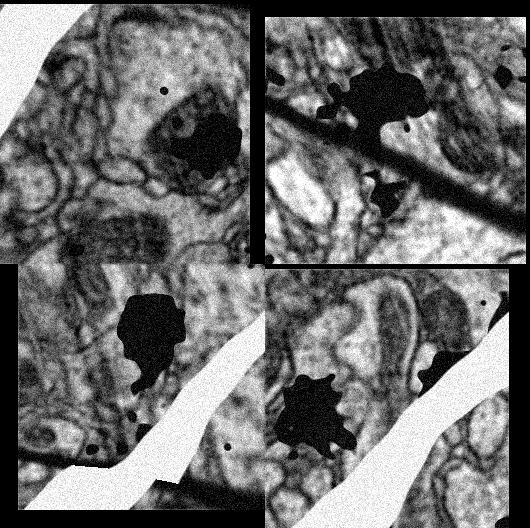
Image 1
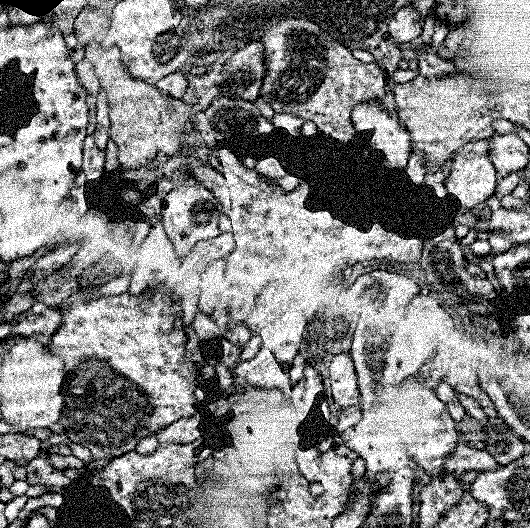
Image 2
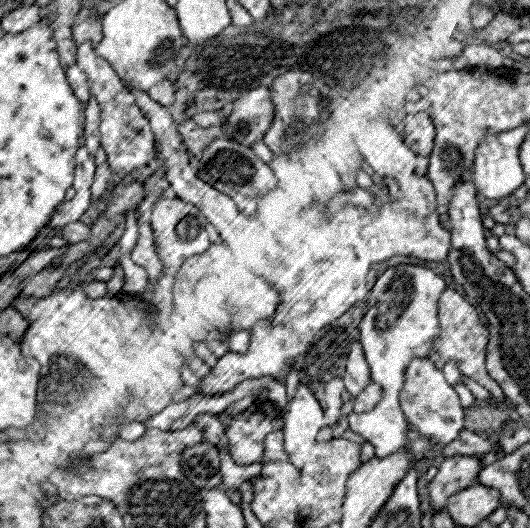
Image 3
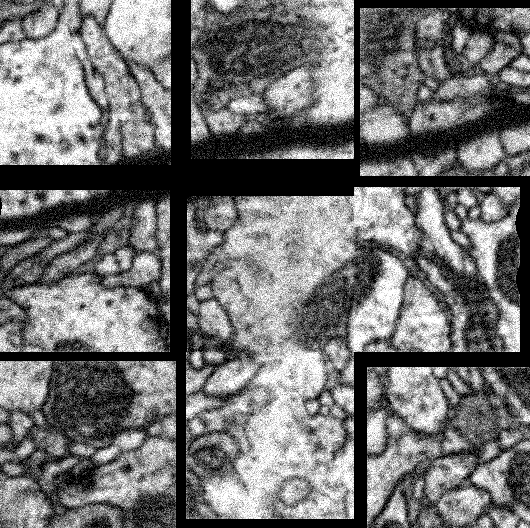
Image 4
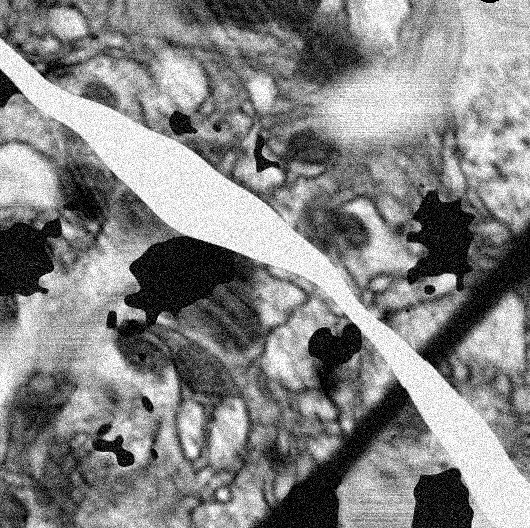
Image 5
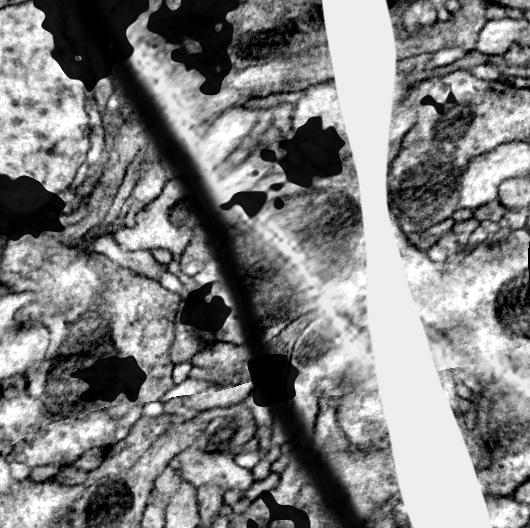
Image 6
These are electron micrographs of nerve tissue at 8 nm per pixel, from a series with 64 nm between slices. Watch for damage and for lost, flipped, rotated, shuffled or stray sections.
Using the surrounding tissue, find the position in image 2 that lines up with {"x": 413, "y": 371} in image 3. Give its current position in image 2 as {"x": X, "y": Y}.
{"x": 402, "y": 383}

